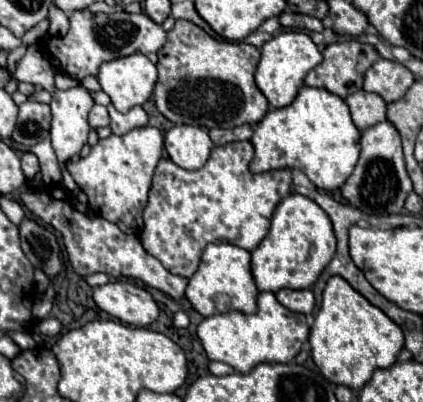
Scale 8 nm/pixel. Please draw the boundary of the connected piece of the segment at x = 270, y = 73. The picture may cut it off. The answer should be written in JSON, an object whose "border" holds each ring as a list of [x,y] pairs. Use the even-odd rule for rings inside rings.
{"border":[[[282,31],[274,39],[266,41],[260,49],[260,63],[256,67],[256,85],[268,99],[272,107],[286,107],[294,101],[298,89],[304,83],[304,75],[314,69],[320,61],[322,55],[318,47],[312,43],[312,39],[306,33],[300,31]],[[282,35],[282,37],[278,37]]]}

